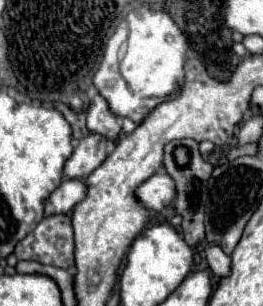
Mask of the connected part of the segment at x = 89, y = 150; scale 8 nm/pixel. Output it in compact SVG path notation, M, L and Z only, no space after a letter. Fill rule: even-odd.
M89 134L83 140L79 140L71 158L65 162L63 176L71 180L83 180L103 164L105 156L107 156L107 140L99 134Z

